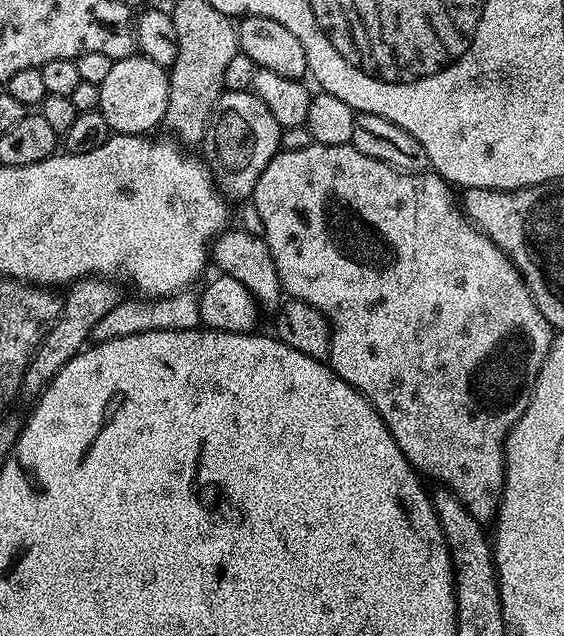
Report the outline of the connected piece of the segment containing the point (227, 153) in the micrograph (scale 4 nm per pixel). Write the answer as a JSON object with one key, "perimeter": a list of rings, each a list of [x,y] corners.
{"perimeter":[[[224,90],[220,95],[203,134],[201,158],[216,187],[228,200],[243,201],[254,192],[265,165],[269,165],[269,161],[281,150],[280,134],[277,117],[269,113],[265,101],[258,99],[251,90]]]}

